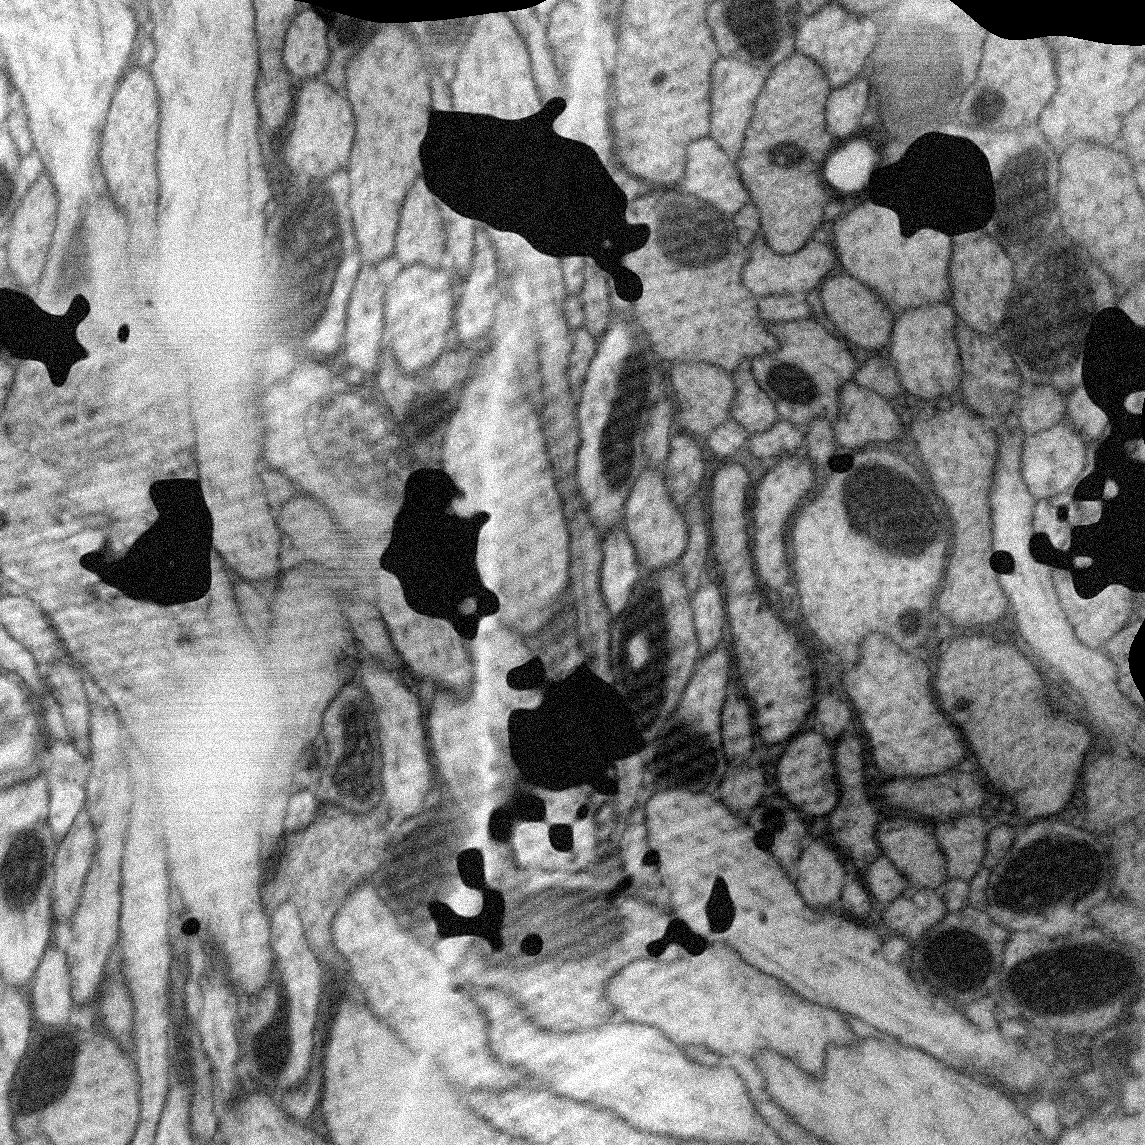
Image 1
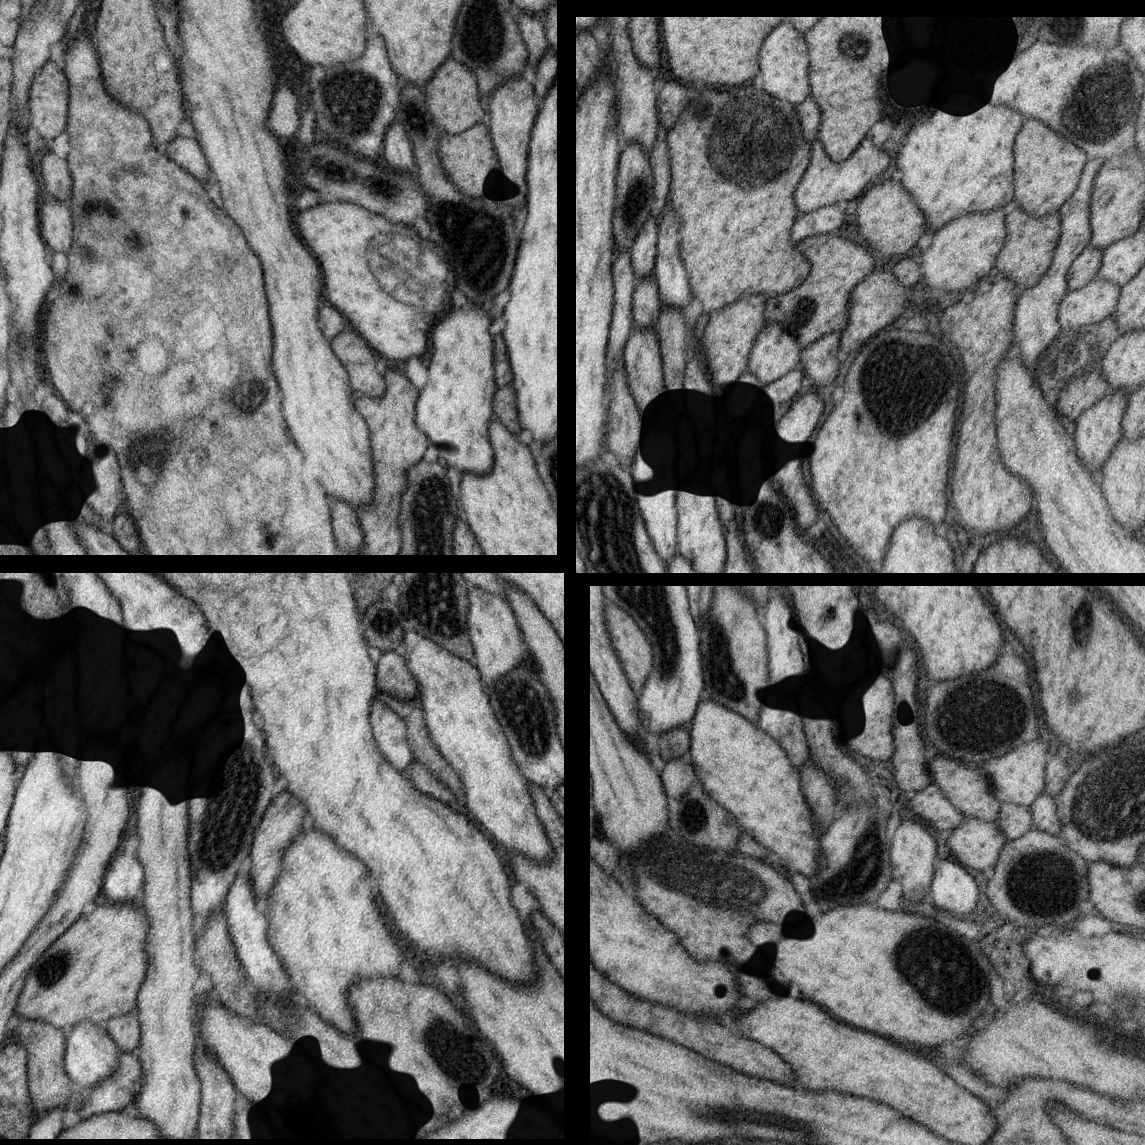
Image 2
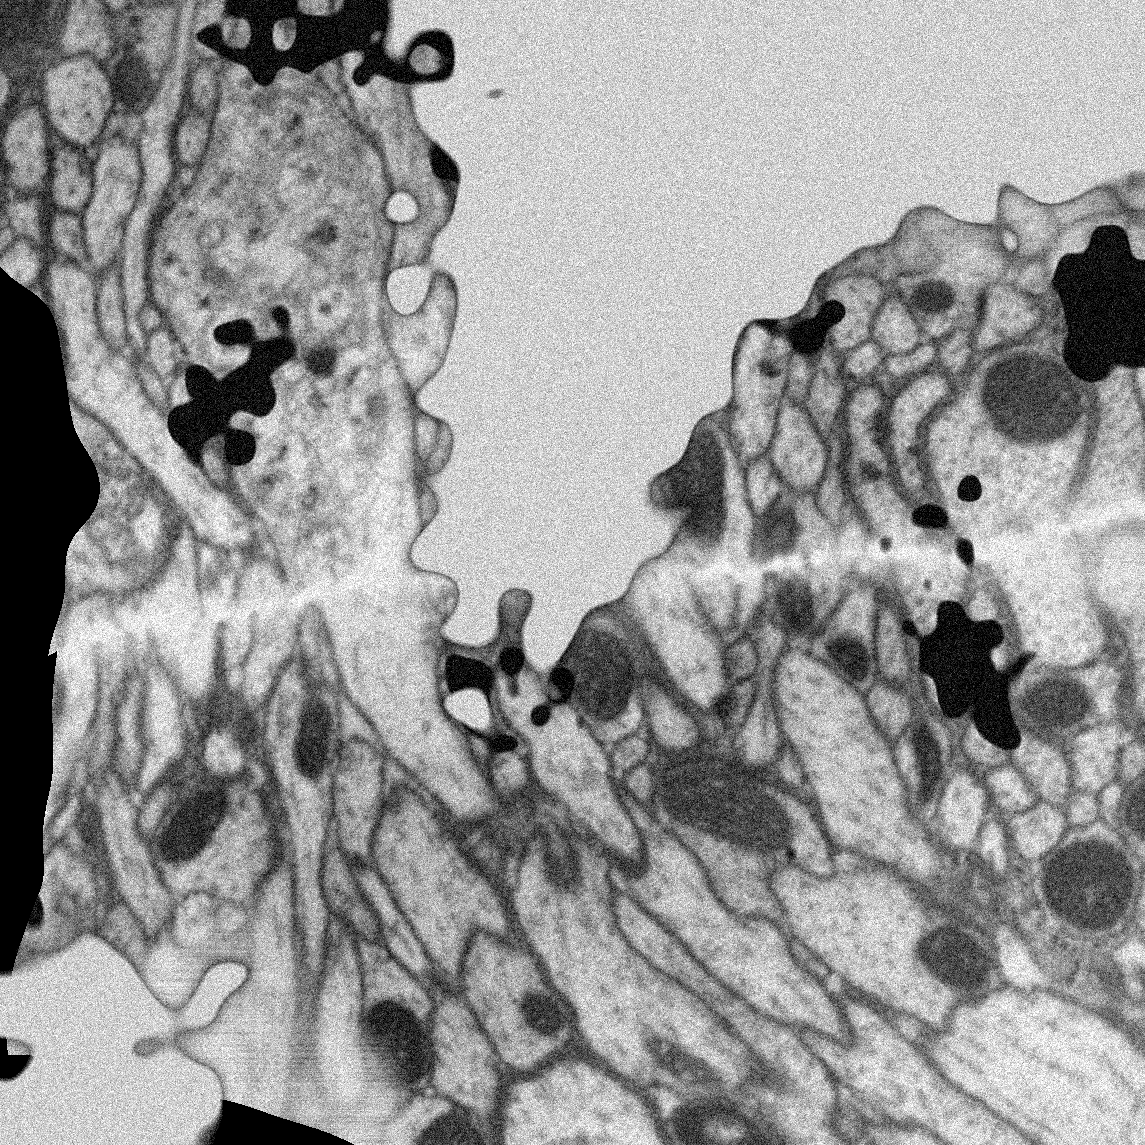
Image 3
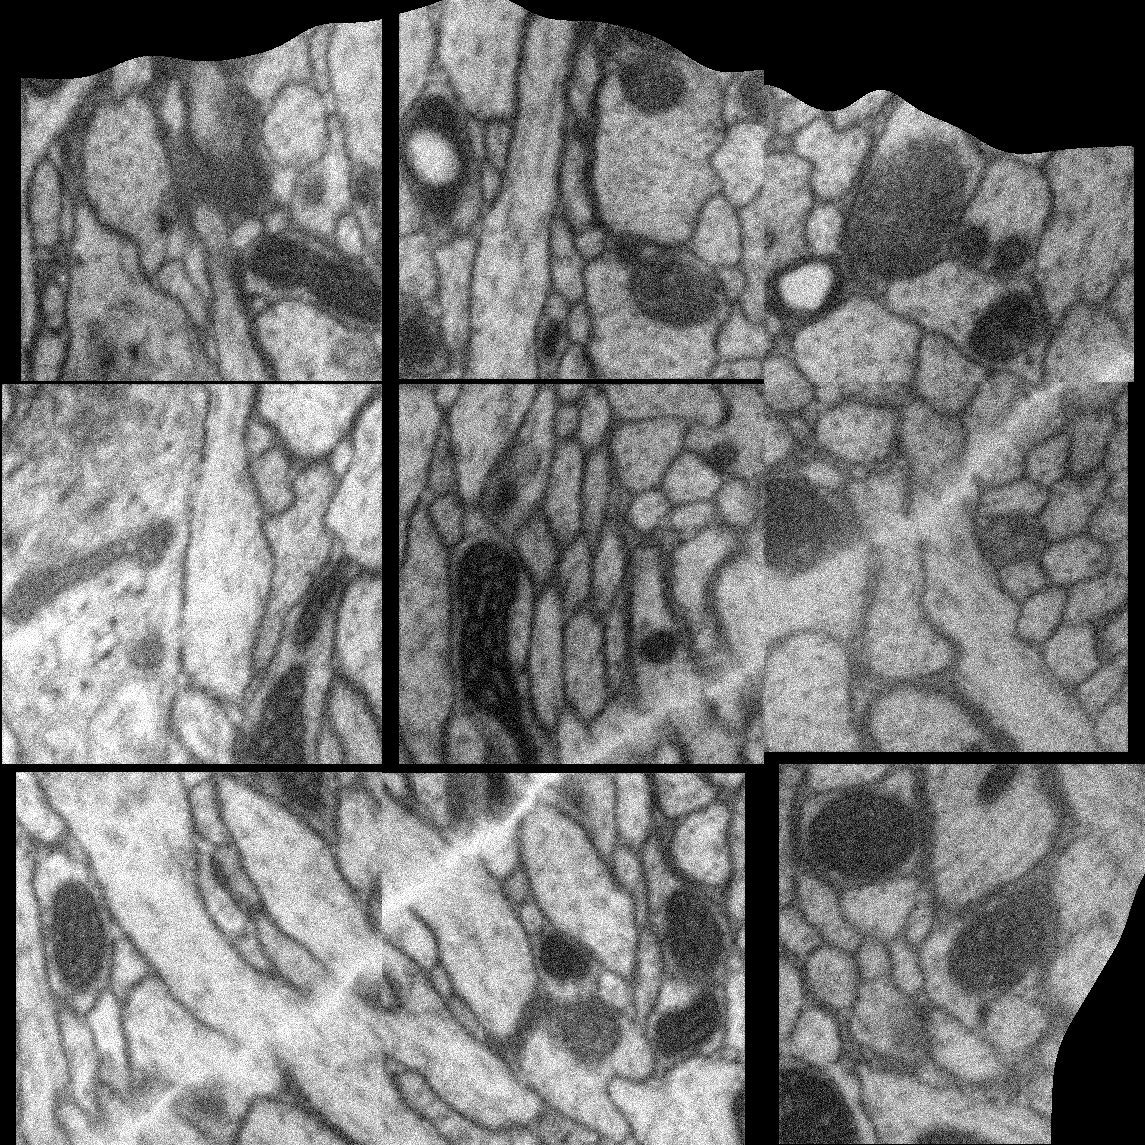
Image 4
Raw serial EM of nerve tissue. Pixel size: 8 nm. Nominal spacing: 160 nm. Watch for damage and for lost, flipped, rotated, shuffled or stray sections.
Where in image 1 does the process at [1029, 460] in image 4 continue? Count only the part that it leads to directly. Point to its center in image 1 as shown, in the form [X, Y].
[1089, 408]

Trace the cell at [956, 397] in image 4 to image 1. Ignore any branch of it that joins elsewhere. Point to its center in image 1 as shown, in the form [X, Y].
[982, 270]

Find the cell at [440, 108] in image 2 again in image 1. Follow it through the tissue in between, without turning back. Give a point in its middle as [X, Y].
[419, 235]

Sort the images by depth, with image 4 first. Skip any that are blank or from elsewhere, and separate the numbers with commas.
4, 2, 3, 1

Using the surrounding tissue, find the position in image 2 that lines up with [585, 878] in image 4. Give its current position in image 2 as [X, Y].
[743, 759]

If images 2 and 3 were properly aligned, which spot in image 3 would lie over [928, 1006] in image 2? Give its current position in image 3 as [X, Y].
[958, 1006]

